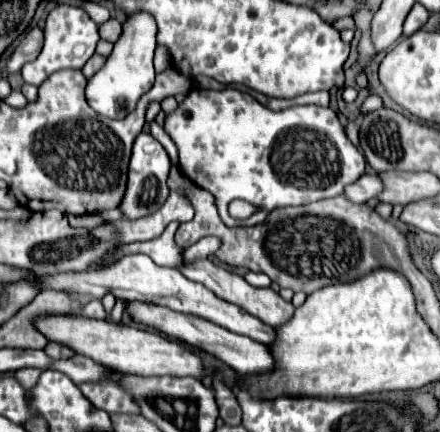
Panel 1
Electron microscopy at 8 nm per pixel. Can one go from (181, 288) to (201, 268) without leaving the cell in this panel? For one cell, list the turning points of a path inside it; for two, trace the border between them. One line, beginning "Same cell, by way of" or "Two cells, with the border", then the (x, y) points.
Two cells, with the border (176, 268), (189, 281), (201, 283), (219, 299), (223, 299), (223, 301), (233, 305), (238, 305), (241, 309), (244, 309), (247, 313), (261, 321)

